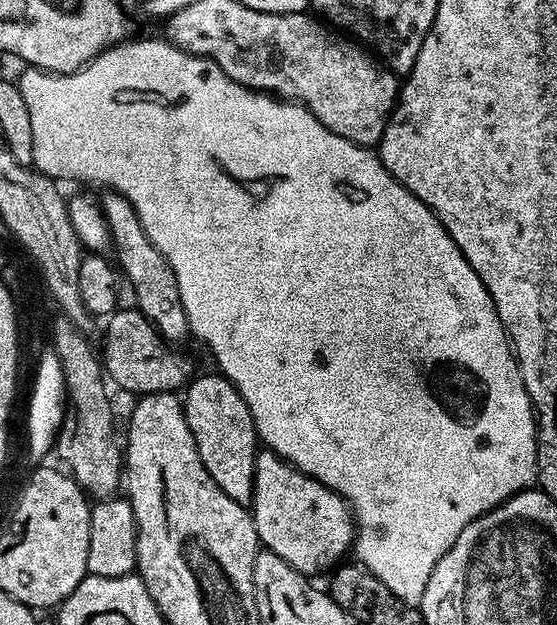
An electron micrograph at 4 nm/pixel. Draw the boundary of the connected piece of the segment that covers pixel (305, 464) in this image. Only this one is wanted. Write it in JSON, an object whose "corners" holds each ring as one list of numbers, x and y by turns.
{"corners":[[165,38,138,40,135,44,130,43,115,44,113,48,108,48,99,56,95,56,86,67,78,69,77,72,55,74,44,72,41,68,33,66,25,69,26,73,23,74,22,80,17,81,17,85,24,94,24,103,28,105,28,110,32,114,33,167,55,182,62,182,62,179,78,179,87,180,90,184,104,184,105,189,117,192,120,196,126,196,128,202,132,202,140,218,140,226,144,226,144,234,148,234,152,246,156,246,156,250,164,254,172,274,176,274,176,286,180,286,180,302,184,302,184,314,190,323,191,333,195,337,198,335,210,347,210,352,214,355,215,362,218,363,217,371,233,382,238,393,244,398,254,419,259,441,269,451,281,456,289,464,296,465,304,474,328,486,328,490,332,490,346,502,356,525,356,535,352,545,353,555,358,555,355,557,368,570,372,570,372,574,376,574,376,578,380,578,380,582,384,582,384,586,388,586,388,590,392,590,396,598,400,598,405,604,421,605,424,590,428,586,428,578,436,562,444,558,446,551,456,542,460,530,464,530,464,526,468,526,486,512,493,512,499,504,503,504,517,492,533,489,538,478,538,426,534,405,531,404,530,395,524,386,524,378,518,369,518,359,514,356,514,349,510,343,510,337,506,334,506,327,500,322,500,314,484,282,480,282,476,270,472,270,468,258,456,246,456,242,450,237,444,225,438,221,434,211,424,202,420,202,420,198,412,195,403,184,396,182,392,174,388,174,388,170,382,165,382,159,373,147,353,144,348,138,340,138,340,134,332,134,332,130,328,130,328,126,320,123,303,104,275,98,273,95,253,88,245,88,240,82,228,78,228,74,224,74,224,70,220,70,216,62,204,56,194,56,190,52,180,50]]}

